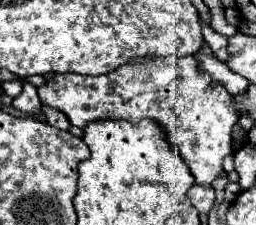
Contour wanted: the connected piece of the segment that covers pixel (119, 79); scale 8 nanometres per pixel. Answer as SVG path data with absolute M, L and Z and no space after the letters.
M194 56L186 58L154 58L142 64L126 64L118 70L104 76L80 76L80 74L56 74L46 86L38 88L40 100L46 106L52 106L64 112L72 126L84 128L88 122L96 120L154 120L168 136L170 144L178 152L178 156L190 166L196 184L212 184L214 178L222 174L222 160L232 152L232 128L238 122L238 108L234 106L234 96L224 90L220 82L216 82L210 74L202 72L198 60Z

